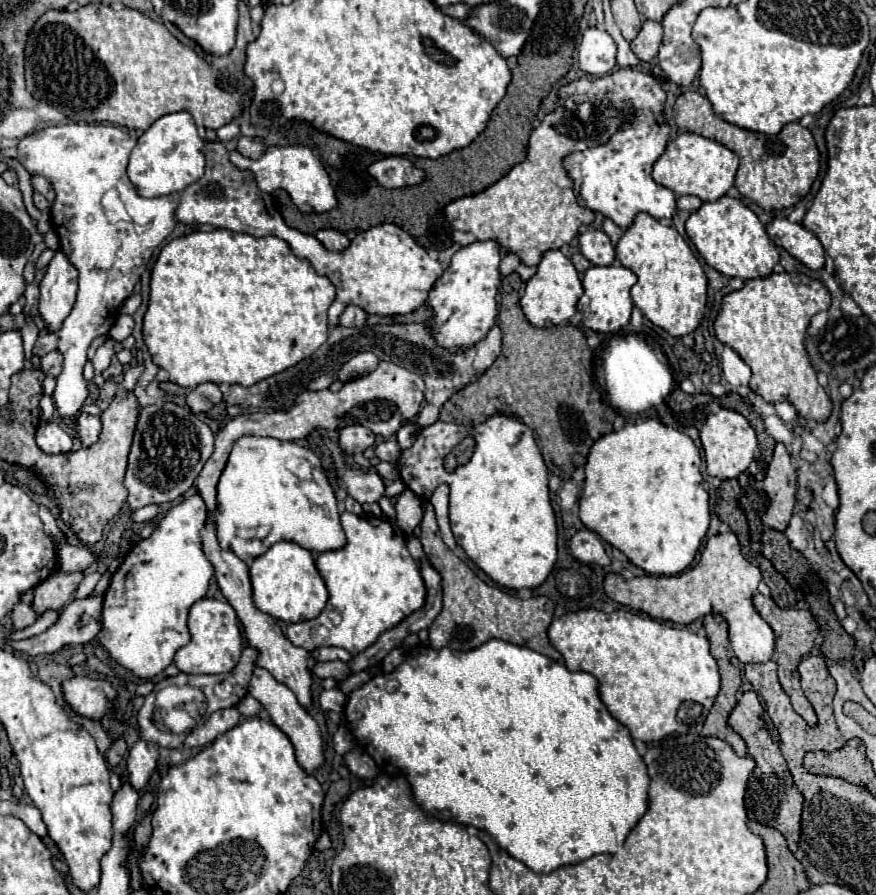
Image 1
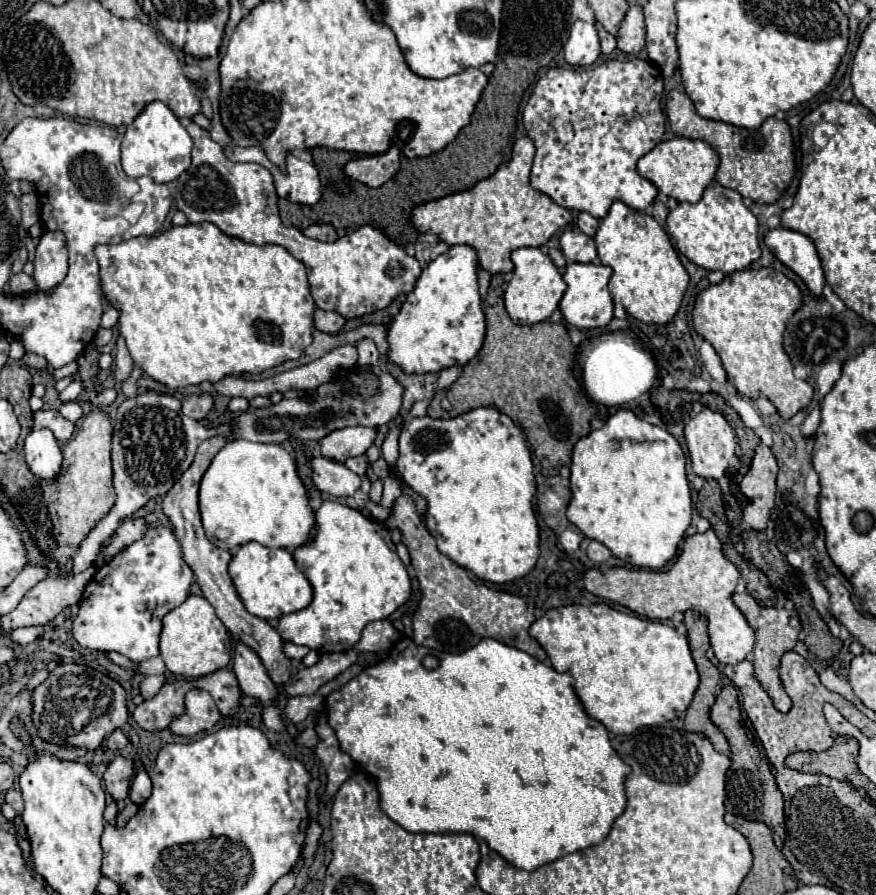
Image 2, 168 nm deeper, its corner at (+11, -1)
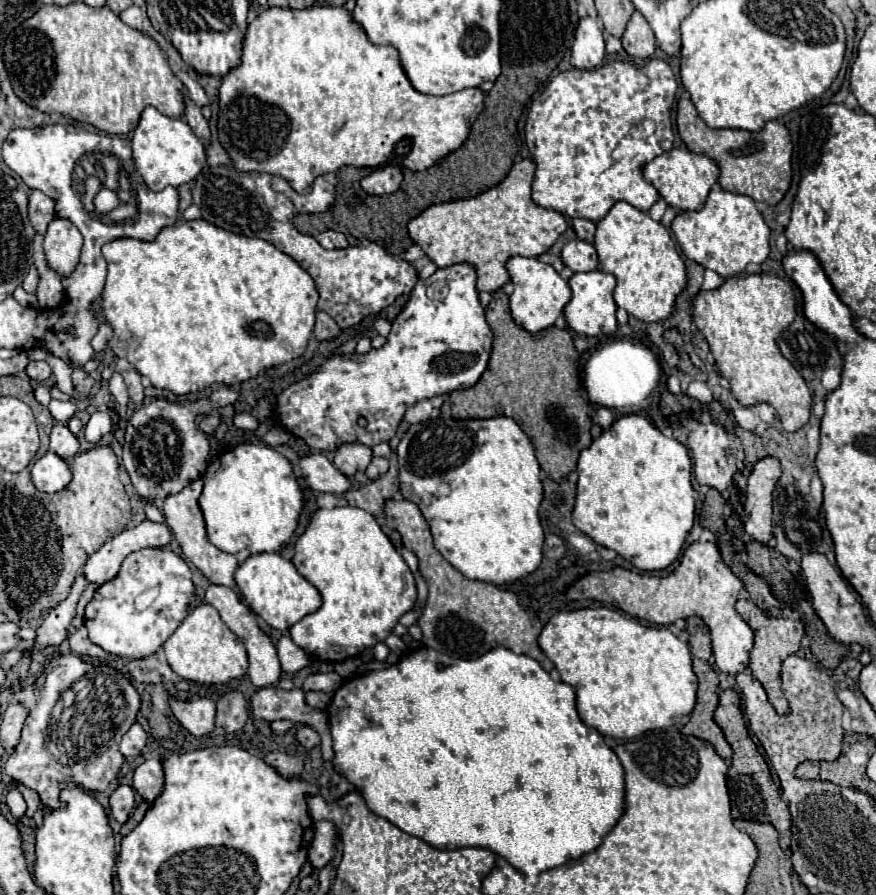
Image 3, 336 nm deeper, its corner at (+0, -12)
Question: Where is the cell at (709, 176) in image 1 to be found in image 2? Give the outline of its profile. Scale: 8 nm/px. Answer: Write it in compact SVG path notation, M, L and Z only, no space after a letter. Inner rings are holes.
M675 137L669 141L657 143L647 155L637 161L639 173L649 179L661 193L673 197L677 201L697 203L705 191L705 187L713 181L719 165L717 153L705 141L693 141L685 137Z

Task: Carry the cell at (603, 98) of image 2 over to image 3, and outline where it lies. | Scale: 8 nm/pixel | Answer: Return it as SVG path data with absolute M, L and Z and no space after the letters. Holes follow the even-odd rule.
M654 58L642 68L614 60L594 70L568 70L552 78L546 90L532 102L526 118L526 144L536 162L532 200L538 206L558 210L566 218L586 218L592 222L600 222L620 200L648 212L660 194L644 180L642 170L656 156L672 150L670 110L676 90L678 86L670 66Z

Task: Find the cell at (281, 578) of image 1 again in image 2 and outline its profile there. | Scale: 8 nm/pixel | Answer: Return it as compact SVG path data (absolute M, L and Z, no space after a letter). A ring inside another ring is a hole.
M255 541L245 543L233 555L229 563L229 575L247 611L261 619L277 619L287 613L305 609L313 599L311 583L297 569L293 555L285 549L269 549Z

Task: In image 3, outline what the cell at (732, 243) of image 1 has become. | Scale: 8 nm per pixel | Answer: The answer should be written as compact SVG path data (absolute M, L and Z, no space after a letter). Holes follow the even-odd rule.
M722 188L710 190L702 210L678 214L672 222L672 232L686 258L718 272L722 278L744 274L750 262L762 264L770 254L770 228L766 226L754 200Z

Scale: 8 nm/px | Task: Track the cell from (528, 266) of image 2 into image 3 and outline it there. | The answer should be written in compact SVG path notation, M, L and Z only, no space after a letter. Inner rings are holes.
M514 256L506 262L506 268L512 278L510 282L514 284L514 292L510 296L510 312L514 322L528 332L540 332L554 326L556 318L564 314L564 306L572 298L568 282L550 264L544 264L538 258Z

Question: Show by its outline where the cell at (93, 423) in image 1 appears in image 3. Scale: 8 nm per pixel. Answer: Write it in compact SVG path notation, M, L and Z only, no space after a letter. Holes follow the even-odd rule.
M56 424L52 428L52 434L50 434L50 450L56 452L58 456L62 458L70 458L70 456L76 456L78 450L80 450L80 442L78 438L68 430L66 424Z

